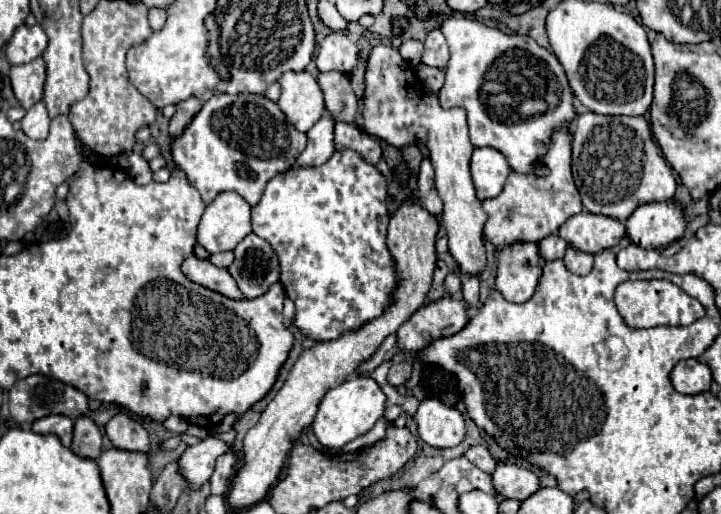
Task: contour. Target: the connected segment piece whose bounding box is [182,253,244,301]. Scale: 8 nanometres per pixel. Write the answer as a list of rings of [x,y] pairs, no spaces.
[[[194,253],[184,259],[182,273],[190,281],[194,281],[202,287],[208,287],[224,297],[230,297],[234,301],[244,299],[244,295],[240,295],[240,289],[236,287],[236,281],[232,279],[232,275],[226,269],[212,265],[208,259],[198,259]]]

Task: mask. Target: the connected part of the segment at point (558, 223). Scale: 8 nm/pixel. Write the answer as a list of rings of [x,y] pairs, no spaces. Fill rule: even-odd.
[[[554,129],[550,135],[550,145],[544,157],[536,165],[548,167],[548,175],[536,173],[512,173],[504,185],[504,191],[496,199],[482,201],[482,209],[488,215],[484,225],[484,241],[506,247],[520,239],[540,241],[544,235],[556,233],[568,217],[582,213],[582,201],[572,181],[570,171],[570,153],[572,153],[572,129]]]

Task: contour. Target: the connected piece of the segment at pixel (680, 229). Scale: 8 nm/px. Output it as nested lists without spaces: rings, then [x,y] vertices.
[[[656,201],[638,207],[626,221],[628,237],[644,249],[664,249],[686,231],[688,219],[676,201]]]

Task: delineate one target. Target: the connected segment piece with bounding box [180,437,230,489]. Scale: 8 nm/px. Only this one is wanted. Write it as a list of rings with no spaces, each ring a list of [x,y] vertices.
[[[200,437],[200,443],[196,447],[188,447],[180,457],[180,469],[190,487],[202,487],[202,483],[208,481],[212,475],[216,459],[228,451],[228,443],[216,437]]]

